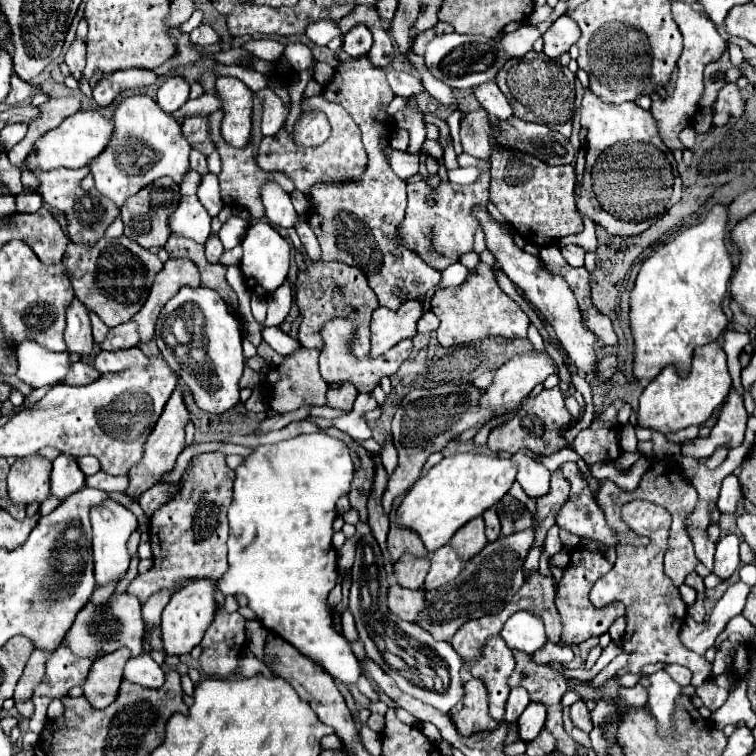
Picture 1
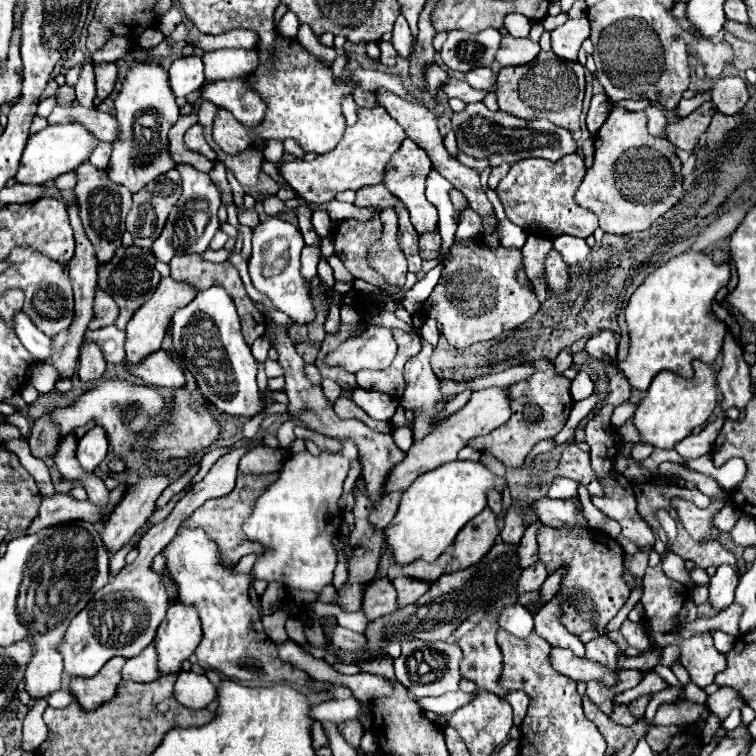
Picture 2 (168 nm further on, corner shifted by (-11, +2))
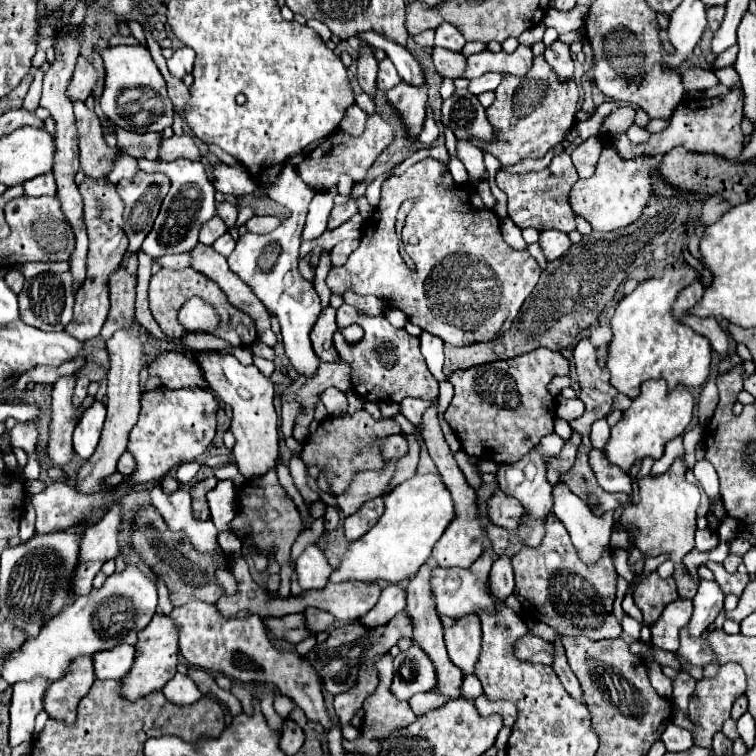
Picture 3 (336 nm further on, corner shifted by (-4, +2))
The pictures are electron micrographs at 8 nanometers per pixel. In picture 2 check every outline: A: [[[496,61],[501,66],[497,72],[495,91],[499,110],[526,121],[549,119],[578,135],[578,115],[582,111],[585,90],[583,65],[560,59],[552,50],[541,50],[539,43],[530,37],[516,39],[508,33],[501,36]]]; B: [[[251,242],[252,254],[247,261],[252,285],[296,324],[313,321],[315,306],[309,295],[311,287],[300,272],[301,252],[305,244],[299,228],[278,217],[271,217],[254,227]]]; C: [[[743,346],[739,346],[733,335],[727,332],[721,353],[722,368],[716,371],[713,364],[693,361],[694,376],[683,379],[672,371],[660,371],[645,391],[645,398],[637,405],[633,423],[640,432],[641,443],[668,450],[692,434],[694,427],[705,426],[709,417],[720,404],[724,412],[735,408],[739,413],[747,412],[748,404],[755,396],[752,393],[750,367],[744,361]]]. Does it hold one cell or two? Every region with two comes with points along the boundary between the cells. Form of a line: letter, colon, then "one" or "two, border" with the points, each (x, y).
A: two, border (540, 49), (529, 62), (501, 67)
B: one
C: two, border (719, 371), (716, 374), (716, 383), (720, 394), (719, 403)

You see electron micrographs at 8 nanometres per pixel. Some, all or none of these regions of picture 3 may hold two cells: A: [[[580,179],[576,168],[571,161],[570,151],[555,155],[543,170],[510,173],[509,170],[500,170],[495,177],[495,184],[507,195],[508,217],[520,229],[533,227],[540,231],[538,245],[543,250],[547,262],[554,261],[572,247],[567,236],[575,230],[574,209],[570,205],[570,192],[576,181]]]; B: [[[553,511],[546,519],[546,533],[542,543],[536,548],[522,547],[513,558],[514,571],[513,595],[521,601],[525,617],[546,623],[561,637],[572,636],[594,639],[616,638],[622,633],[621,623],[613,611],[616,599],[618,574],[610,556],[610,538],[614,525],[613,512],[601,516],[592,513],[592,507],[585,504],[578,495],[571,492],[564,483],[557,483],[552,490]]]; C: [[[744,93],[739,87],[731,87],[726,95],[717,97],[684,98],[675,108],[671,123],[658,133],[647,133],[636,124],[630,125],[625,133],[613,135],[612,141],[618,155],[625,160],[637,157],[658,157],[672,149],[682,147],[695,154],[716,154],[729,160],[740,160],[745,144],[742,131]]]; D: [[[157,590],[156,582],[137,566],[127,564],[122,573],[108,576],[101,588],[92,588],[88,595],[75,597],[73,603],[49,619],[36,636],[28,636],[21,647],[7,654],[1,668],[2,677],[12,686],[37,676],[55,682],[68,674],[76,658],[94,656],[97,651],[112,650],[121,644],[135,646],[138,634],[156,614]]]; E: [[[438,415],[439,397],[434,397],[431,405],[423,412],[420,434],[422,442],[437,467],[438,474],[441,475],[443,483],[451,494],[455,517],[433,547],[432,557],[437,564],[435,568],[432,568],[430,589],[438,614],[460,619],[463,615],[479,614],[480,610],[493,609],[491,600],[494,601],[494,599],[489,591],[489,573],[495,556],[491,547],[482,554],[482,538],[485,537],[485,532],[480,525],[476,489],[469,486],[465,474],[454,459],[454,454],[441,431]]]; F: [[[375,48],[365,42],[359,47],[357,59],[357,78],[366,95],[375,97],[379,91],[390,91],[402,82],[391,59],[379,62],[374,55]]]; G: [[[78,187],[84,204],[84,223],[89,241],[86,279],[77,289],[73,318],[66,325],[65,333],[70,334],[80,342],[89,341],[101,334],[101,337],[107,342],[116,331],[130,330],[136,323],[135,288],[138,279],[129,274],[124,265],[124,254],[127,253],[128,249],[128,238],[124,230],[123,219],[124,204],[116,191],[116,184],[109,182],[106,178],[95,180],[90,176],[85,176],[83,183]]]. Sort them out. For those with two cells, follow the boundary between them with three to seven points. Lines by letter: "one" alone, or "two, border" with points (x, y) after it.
A: two, border (540, 231), (556, 229), (567, 234)
B: two, border (552, 511), (566, 529), (576, 553), (583, 561), (595, 563), (606, 552), (608, 553)
C: two, border (625, 132), (627, 137), (633, 142), (643, 142), (648, 139), (650, 134)
D: one
E: two, border (481, 553), (465, 568), (456, 566), (436, 567)
F: two, border (379, 62), (375, 77), (375, 89), (377, 92)
G: two, border (123, 264), (109, 276), (109, 310), (100, 328), (100, 333)

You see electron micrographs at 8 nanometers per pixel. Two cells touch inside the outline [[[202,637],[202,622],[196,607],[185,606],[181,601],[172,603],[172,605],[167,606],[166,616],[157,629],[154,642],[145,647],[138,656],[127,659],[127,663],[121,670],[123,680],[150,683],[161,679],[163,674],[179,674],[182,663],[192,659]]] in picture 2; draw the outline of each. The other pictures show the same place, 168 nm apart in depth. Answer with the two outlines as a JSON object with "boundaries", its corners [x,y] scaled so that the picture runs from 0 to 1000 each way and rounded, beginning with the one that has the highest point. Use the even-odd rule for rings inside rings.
{"boundaries":[[[[233,795],[221,802],[220,815],[216,824],[212,824],[204,845],[208,865],[210,866],[209,884],[212,884],[213,890],[217,893],[224,893],[224,890],[237,892],[241,877],[254,872],[267,843],[267,823],[259,803],[245,802],[239,795]]],[[[201,849],[183,868],[168,872],[160,886],[163,899],[198,903],[213,898],[216,890],[209,884],[209,870],[205,849]]]]}

